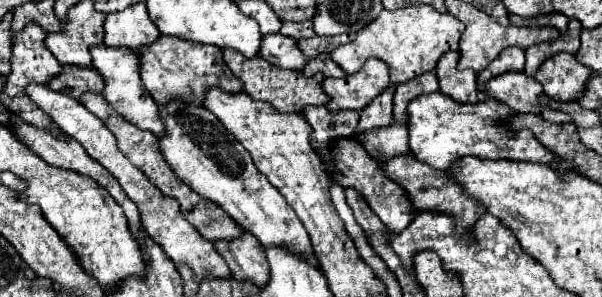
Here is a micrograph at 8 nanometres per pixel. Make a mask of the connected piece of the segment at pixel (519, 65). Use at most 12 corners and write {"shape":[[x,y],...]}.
{"shape":[[505,49],[477,75],[479,91],[489,79],[509,71],[523,71],[525,51]]}

